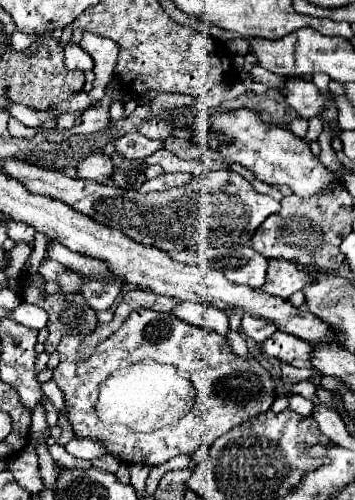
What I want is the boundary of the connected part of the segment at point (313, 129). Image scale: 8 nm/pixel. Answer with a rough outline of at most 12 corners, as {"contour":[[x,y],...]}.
{"contour":[[320,118],[308,120],[305,141],[310,144],[322,133],[323,124]]}

